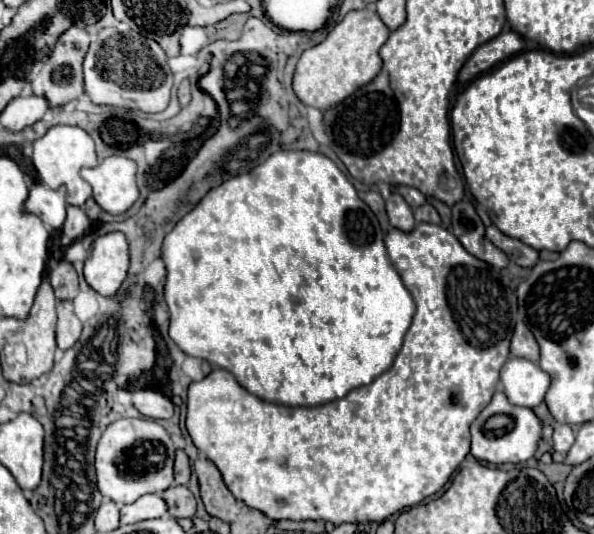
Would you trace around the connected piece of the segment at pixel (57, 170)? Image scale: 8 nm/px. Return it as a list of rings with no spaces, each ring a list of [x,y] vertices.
[[[53,126],[43,138],[33,142],[33,165],[37,171],[37,177],[45,186],[57,190],[65,186],[67,190],[67,204],[71,206],[83,206],[87,198],[91,196],[91,186],[83,182],[81,168],[95,168],[97,154],[93,138],[79,126]]]

